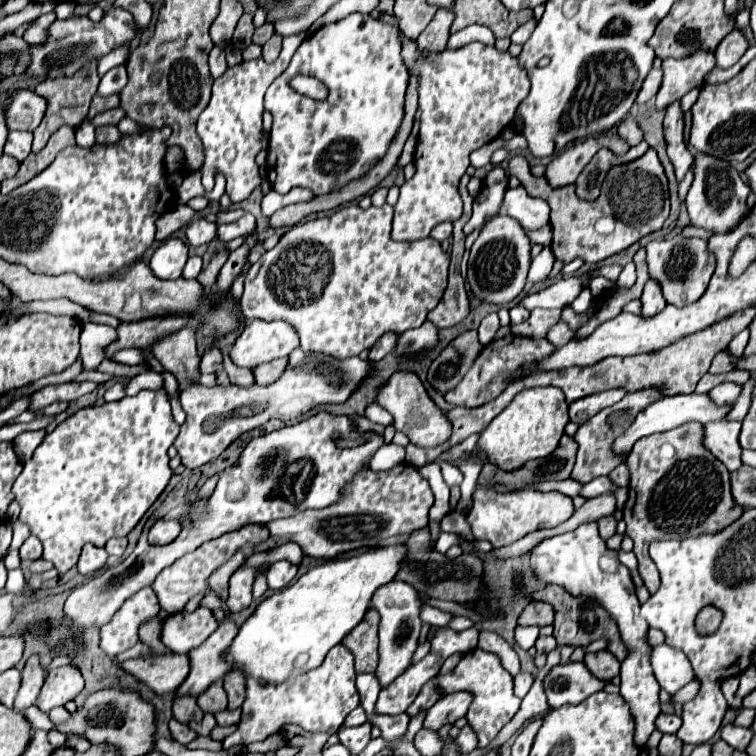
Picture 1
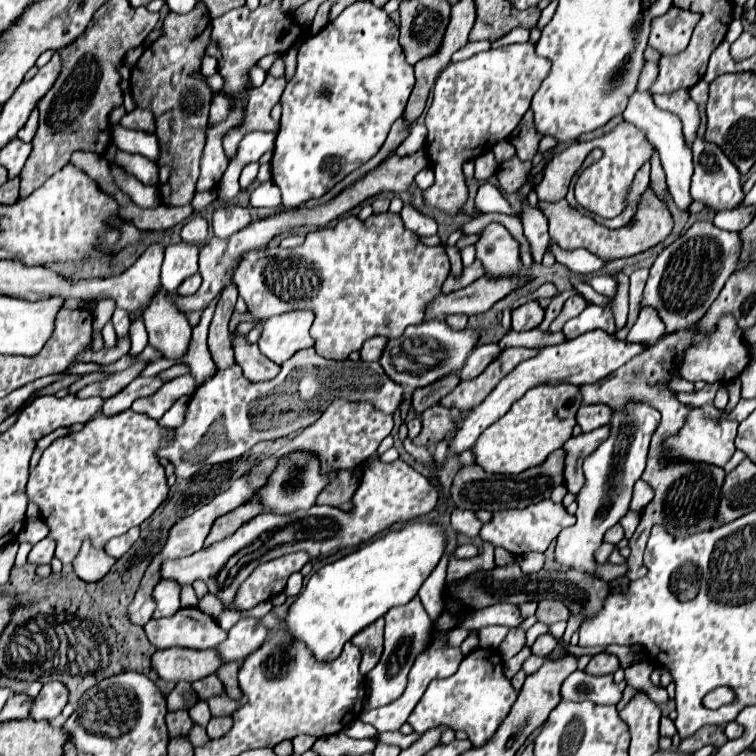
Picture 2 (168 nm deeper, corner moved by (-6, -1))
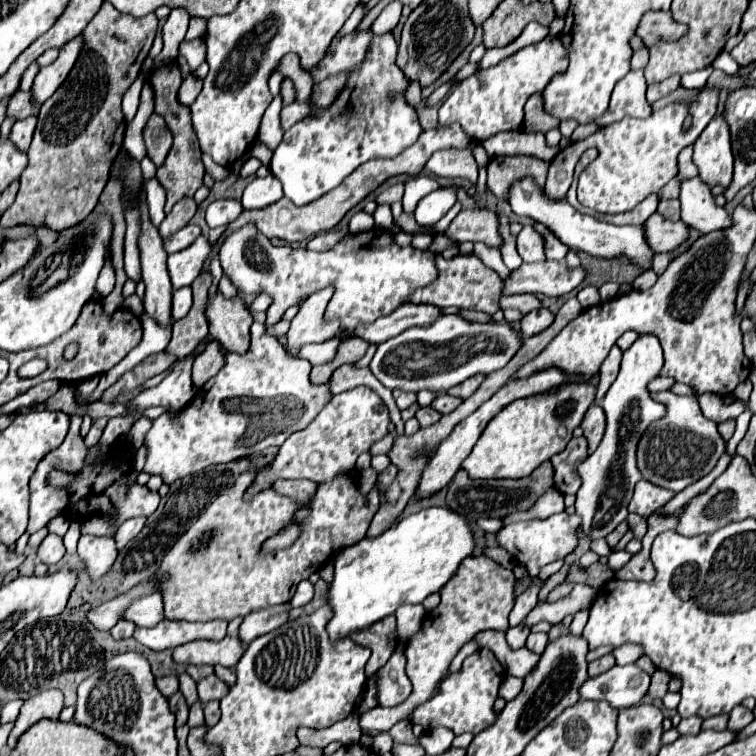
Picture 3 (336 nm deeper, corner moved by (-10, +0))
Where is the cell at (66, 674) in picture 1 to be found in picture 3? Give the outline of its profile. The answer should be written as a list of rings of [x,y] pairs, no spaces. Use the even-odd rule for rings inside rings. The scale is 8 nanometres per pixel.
[[[48,689],[48,691],[42,691],[34,697],[30,697],[28,701],[24,701],[22,709],[20,709],[20,715],[8,735],[8,747],[14,749],[12,745],[16,745],[16,741],[20,739],[20,735],[32,727],[34,723],[38,723],[40,719],[58,719],[60,717],[60,711],[64,707],[64,701],[62,701],[62,693],[58,689]]]

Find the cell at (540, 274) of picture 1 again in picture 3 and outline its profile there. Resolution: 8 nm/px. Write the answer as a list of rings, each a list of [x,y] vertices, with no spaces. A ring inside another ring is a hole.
[[[542,233],[544,237],[544,251],[546,251],[546,259],[554,259],[554,261],[562,261],[568,253],[568,247],[562,245],[552,233]]]

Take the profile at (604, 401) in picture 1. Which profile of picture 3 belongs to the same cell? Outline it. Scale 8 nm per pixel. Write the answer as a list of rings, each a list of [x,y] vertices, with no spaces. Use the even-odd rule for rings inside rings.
[[[592,405],[588,409],[588,413],[584,415],[580,427],[584,431],[584,437],[588,439],[588,455],[590,455],[592,451],[596,451],[596,447],[598,447],[602,435],[604,435],[604,427],[606,427],[604,411],[598,405]]]

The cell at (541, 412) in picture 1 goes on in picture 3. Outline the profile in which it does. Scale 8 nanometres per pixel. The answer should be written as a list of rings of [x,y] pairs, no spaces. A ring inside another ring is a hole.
[[[560,385],[552,391],[538,393],[504,407],[482,431],[472,453],[464,459],[462,469],[470,479],[520,479],[530,475],[540,463],[564,451],[572,431],[582,423],[584,413],[594,403],[596,385]]]

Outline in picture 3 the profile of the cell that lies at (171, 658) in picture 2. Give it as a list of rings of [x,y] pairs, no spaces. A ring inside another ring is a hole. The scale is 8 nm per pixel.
[[[228,637],[220,641],[208,641],[208,639],[196,639],[186,645],[180,645],[174,649],[174,661],[176,663],[194,663],[194,665],[224,665],[234,667],[244,653],[244,647],[238,637]]]

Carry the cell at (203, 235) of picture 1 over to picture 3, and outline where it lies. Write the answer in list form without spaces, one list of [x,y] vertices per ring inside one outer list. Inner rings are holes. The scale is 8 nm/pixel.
[[[188,223],[186,227],[182,227],[180,231],[176,231],[174,235],[170,235],[168,239],[164,239],[164,249],[166,253],[176,253],[182,251],[184,247],[192,245],[192,241],[200,235],[200,227],[194,223]]]

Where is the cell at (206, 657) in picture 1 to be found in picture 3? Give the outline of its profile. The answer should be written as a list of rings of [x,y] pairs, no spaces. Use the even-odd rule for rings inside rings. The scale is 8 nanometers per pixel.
[[[274,605],[274,607],[260,609],[260,611],[252,611],[248,617],[244,617],[240,625],[240,639],[244,647],[248,647],[248,643],[256,639],[258,635],[270,633],[278,629],[280,625],[284,625],[290,617],[290,609],[292,605]]]

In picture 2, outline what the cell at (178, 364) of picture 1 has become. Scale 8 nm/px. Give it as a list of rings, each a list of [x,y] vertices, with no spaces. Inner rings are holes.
[[[158,292],[148,312],[144,312],[144,324],[148,330],[148,344],[162,352],[162,358],[178,360],[188,352],[192,340],[192,326],[186,316],[182,316],[176,306]]]

